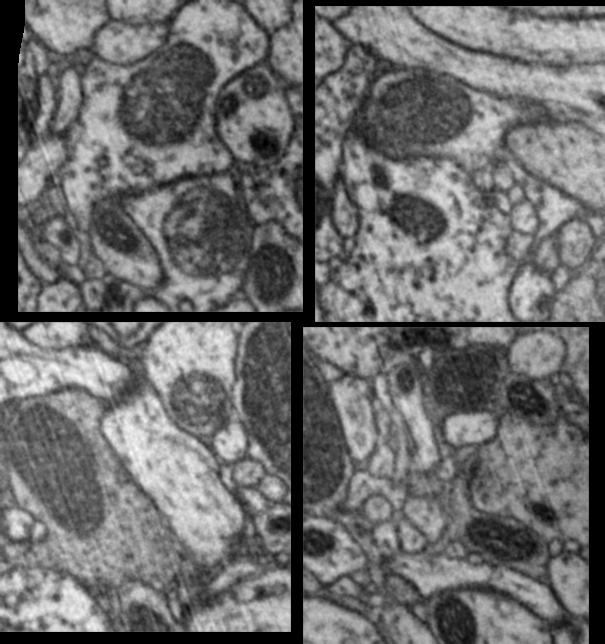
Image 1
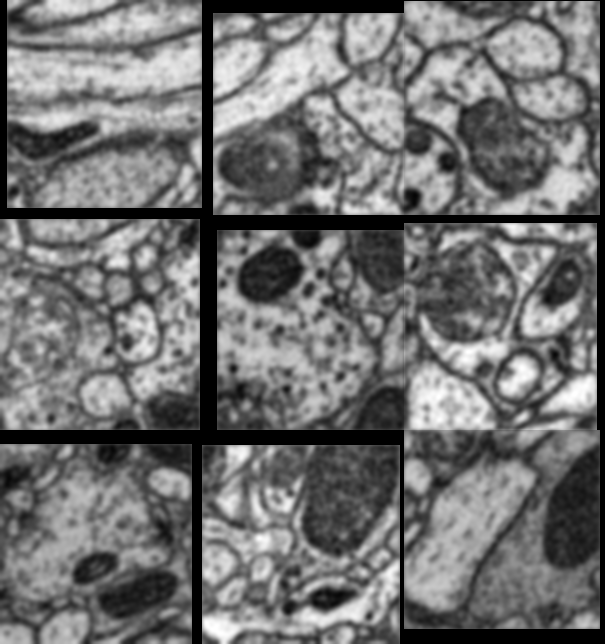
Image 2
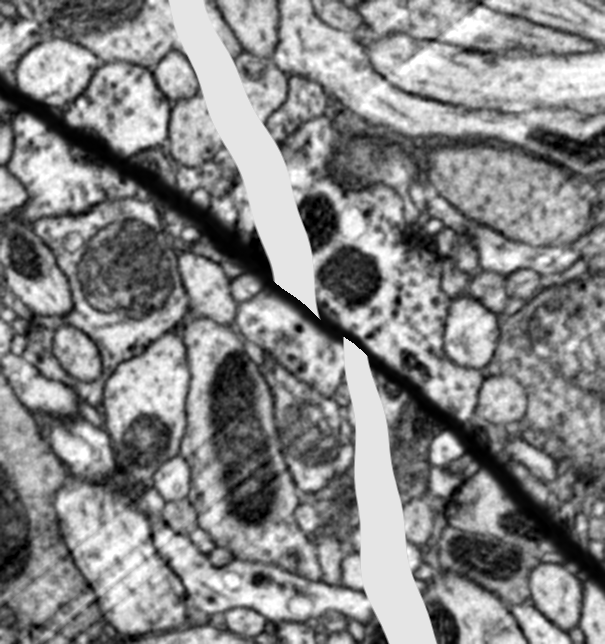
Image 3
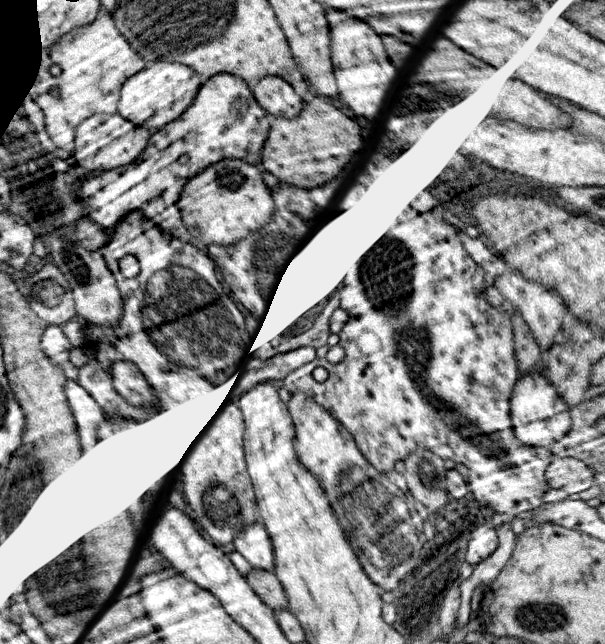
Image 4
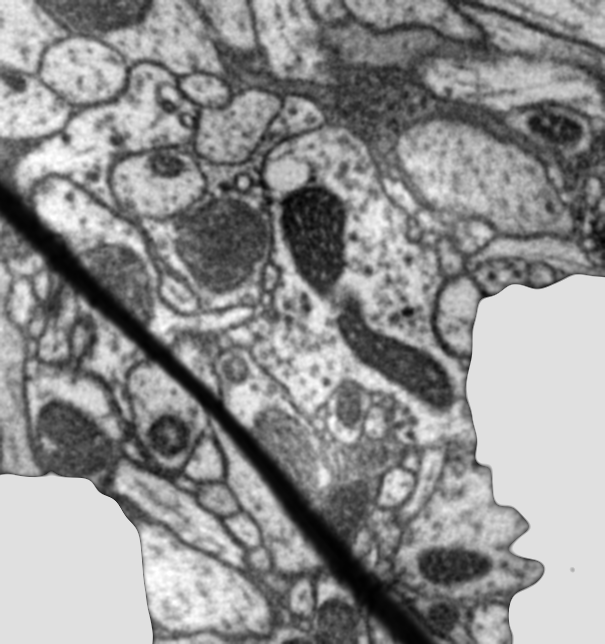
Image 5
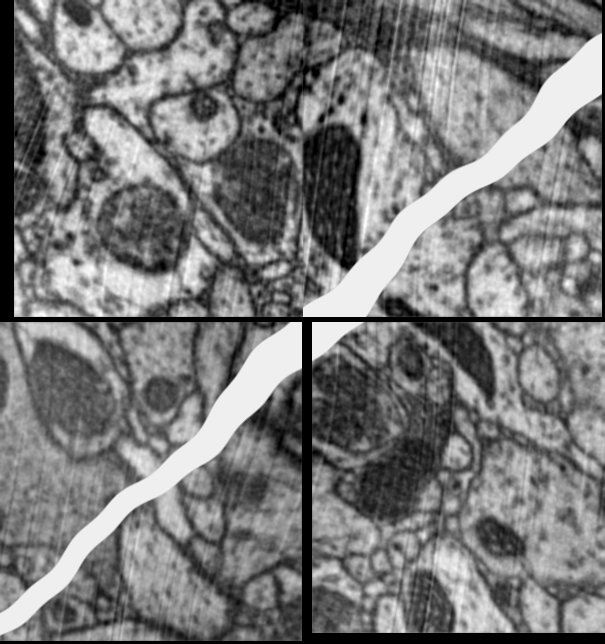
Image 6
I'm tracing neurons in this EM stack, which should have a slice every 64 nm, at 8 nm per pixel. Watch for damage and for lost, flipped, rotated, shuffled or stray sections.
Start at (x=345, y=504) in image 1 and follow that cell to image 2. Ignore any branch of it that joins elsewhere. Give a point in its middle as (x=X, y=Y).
(x=278, y=540)

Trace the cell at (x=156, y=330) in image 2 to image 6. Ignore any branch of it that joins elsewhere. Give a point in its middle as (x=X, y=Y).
(x=500, y=304)

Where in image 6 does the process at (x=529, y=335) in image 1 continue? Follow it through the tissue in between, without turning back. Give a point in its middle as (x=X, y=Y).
(x=539, y=376)

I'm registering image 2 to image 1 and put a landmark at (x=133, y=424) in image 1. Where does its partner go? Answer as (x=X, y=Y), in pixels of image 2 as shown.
(x=514, y=463)

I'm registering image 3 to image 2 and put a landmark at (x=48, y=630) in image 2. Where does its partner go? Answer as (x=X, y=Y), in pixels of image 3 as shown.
(x=571, y=591)

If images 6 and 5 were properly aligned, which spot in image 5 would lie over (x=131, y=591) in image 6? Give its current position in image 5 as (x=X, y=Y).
(x=155, y=611)

